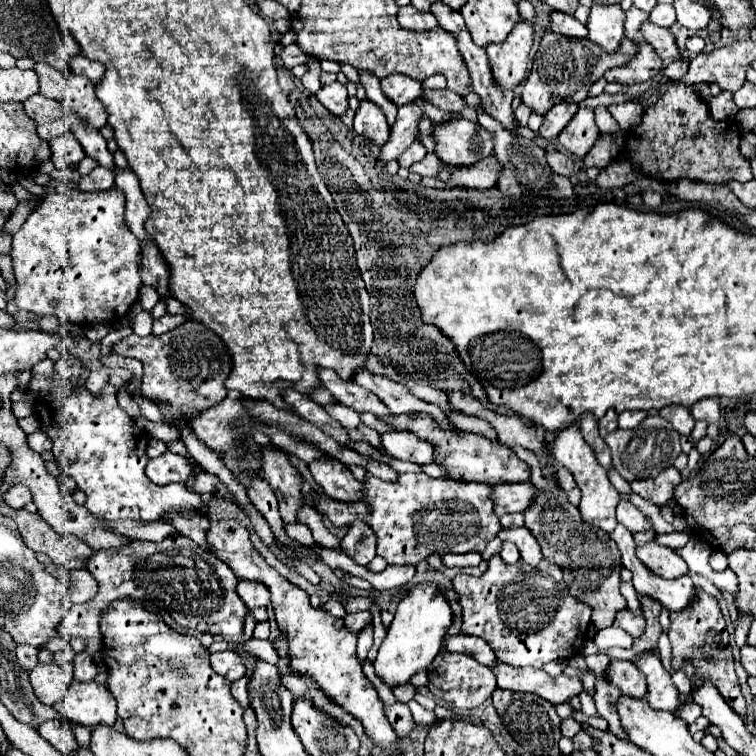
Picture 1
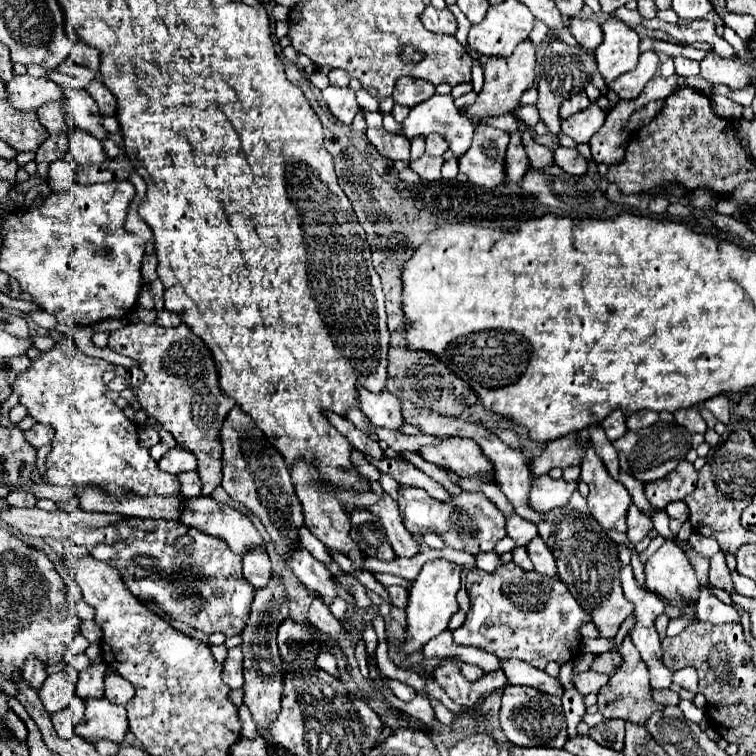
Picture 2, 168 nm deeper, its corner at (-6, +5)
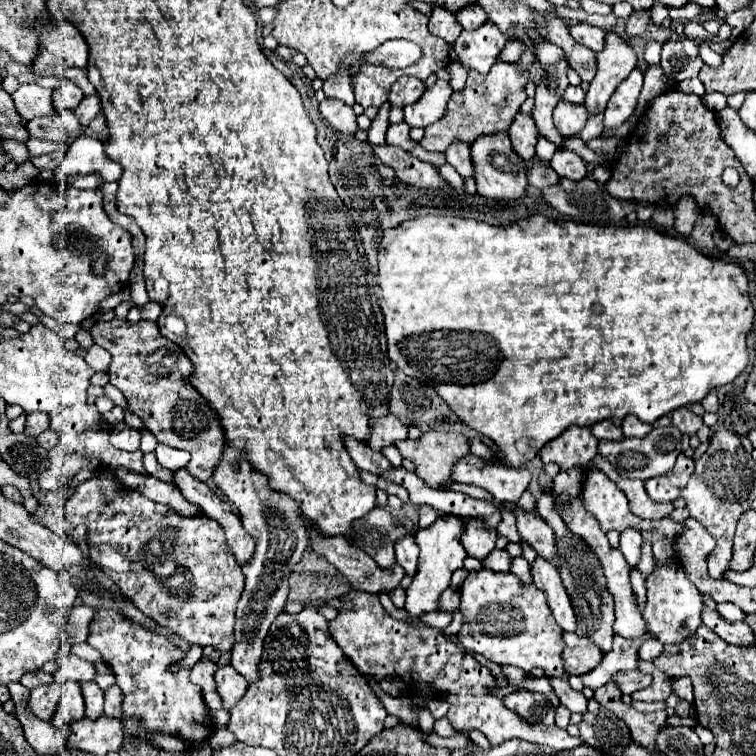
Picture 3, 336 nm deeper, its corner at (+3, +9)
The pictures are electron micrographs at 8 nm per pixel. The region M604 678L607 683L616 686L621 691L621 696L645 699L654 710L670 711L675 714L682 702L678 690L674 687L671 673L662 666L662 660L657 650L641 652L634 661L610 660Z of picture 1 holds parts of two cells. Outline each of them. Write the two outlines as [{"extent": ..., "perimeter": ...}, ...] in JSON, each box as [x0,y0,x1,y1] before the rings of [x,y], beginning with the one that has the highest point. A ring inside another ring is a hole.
[{"extent":[633,650,682,714],"perimeter":[[[657,650],[641,652],[633,661],[645,676],[647,693],[645,700],[654,710],[670,711],[675,714],[682,699],[674,687],[671,673],[662,666]]]},{"extent":[604,660,647,699],"perimeter":[[[610,660],[604,673],[604,678],[611,686],[621,691],[621,696],[634,699],[645,699],[647,683],[644,674],[633,661]]]}]

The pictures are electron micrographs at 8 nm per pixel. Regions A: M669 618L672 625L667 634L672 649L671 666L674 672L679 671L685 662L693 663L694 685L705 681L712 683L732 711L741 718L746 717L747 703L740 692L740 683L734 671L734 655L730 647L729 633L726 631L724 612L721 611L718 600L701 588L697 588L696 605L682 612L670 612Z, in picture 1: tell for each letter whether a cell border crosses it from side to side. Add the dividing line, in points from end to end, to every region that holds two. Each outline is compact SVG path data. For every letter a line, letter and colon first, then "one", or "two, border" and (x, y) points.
A: one

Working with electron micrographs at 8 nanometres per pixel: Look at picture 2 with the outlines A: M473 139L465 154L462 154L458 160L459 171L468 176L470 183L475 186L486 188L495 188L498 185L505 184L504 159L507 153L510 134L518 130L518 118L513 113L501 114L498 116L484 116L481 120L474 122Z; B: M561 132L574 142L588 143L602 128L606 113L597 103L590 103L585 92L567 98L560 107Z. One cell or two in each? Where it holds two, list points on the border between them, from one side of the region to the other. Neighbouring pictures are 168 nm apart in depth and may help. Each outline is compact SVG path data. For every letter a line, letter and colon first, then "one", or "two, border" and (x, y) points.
A: two, border (481, 120), (495, 127), (509, 134)
B: two, border (591, 103), (568, 115), (561, 121)

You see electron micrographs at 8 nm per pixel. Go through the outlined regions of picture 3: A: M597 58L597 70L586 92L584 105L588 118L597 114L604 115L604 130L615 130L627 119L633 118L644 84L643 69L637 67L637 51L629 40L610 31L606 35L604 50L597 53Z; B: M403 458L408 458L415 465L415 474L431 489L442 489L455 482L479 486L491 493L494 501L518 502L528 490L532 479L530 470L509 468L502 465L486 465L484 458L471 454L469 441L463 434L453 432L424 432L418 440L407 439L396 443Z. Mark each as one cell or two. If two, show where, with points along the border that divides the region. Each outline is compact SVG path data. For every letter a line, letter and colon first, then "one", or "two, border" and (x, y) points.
A: two, border (636, 67), (616, 87), (608, 99), (604, 114)
B: two, border (471, 454), (464, 456), (452, 468), (451, 477), (455, 481)

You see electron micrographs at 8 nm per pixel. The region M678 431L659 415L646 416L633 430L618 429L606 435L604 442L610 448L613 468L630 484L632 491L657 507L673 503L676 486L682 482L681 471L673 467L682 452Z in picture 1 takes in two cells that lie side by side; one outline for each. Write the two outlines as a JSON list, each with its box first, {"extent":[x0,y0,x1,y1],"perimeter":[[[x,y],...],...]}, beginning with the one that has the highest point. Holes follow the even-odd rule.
[{"extent":[604,415,682,482],"perimeter":[[[659,415],[646,416],[642,423],[633,430],[618,429],[606,435],[604,442],[610,448],[613,468],[626,480],[626,482],[639,482],[641,479],[655,479],[662,471],[673,467],[674,462],[682,452],[680,448],[680,437],[678,431],[674,430],[672,424]]]},{"extent":[629,467,683,507],"perimeter":[[[670,467],[662,471],[658,478],[629,483],[630,488],[636,495],[654,503],[657,507],[672,504],[674,490],[683,480],[680,472],[676,467]]]}]

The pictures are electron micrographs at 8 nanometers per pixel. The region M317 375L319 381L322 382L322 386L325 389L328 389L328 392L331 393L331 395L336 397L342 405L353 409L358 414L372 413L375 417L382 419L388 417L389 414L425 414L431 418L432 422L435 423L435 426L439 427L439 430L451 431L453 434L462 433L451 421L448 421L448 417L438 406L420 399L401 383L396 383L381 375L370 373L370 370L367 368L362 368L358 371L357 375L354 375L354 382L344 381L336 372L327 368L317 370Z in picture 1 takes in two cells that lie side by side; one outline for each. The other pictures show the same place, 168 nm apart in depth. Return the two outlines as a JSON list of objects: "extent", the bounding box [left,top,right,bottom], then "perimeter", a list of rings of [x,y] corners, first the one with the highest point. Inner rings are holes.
[{"extent":[317,368,390,419],"perimeter":[[[321,368],[317,370],[317,375],[322,386],[328,389],[331,395],[356,413],[372,413],[382,419],[389,416],[390,408],[365,387],[361,387],[356,382],[344,381],[331,369]]]},{"extent":[354,368,462,434],"perimeter":[[[362,368],[357,375],[354,375],[354,382],[381,399],[382,403],[390,408],[390,414],[425,414],[431,418],[435,426],[439,427],[439,430],[451,431],[453,434],[462,433],[451,421],[448,421],[442,409],[420,399],[401,383],[372,374],[367,368]]]}]

